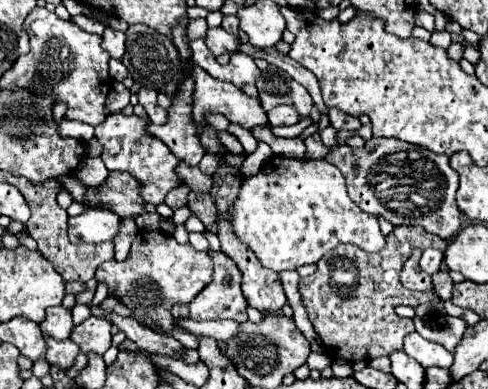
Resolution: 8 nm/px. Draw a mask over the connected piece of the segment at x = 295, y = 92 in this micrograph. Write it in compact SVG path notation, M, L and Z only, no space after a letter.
M268 66L268 70L262 72L260 80L256 82L256 88L260 92L260 104L266 112L276 104L288 104L294 106L302 118L310 118L314 102L308 90L290 78L284 70Z

